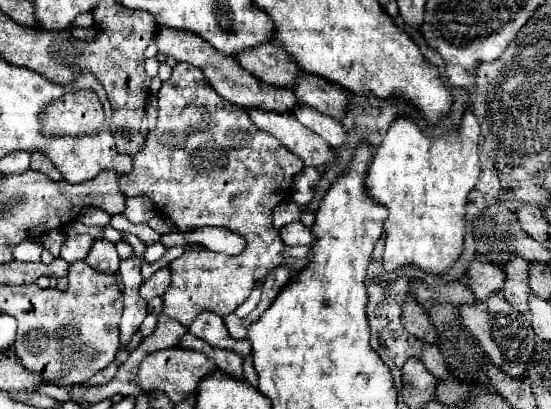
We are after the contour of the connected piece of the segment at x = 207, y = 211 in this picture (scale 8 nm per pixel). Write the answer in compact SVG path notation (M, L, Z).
M178 63L174 67L172 77L164 81L158 91L156 131L148 133L144 149L134 157L134 169L120 177L120 191L126 197L150 197L158 211L172 219L180 233L200 227L224 227L242 235L246 239L246 248L240 255L229 256L206 251L204 247L188 247L186 253L182 253L182 257L170 265L172 285L162 297L162 315L178 319L184 327L190 327L190 323L204 311L224 317L242 305L252 289L266 281L272 269L286 263L286 257L282 257L285 244L280 238L279 229L273 227L272 211L278 203L288 200L292 179L302 169L304 161L298 155L288 151L270 133L258 131L240 107L216 95L198 67L188 63Z

